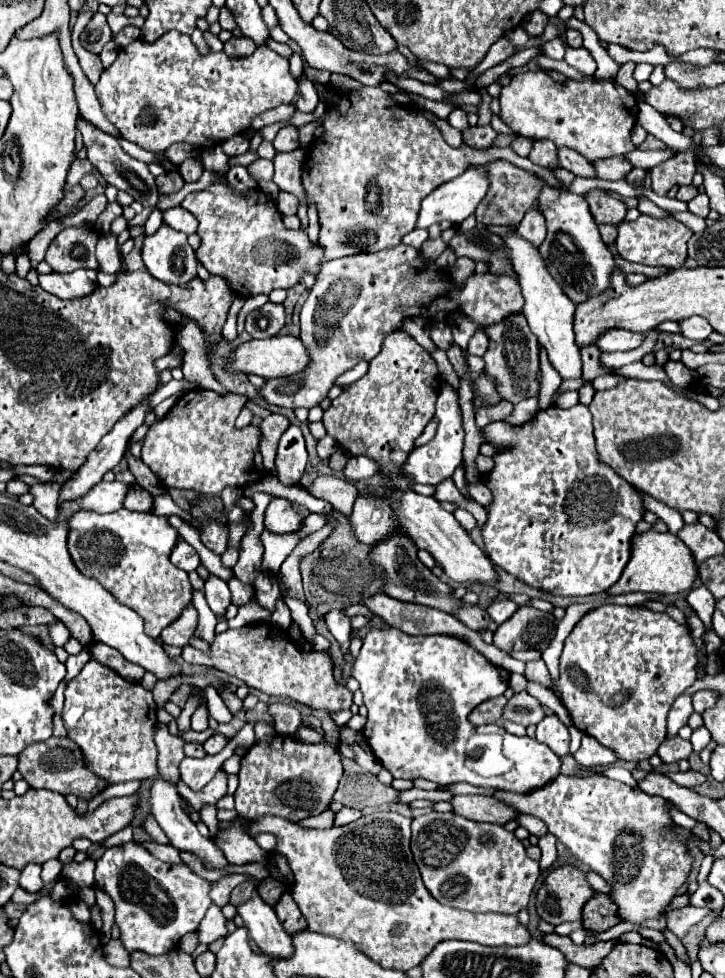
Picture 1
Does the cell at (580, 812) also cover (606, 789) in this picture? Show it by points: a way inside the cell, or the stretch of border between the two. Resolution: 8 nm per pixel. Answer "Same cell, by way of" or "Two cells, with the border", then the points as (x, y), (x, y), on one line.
Same cell, by way of (580, 803), (588, 799)

